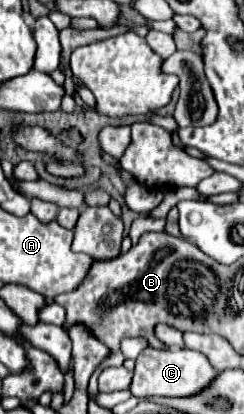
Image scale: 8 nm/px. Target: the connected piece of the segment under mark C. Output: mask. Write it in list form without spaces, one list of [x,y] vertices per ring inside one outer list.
[[[146,347],[134,367],[134,377],[130,383],[130,393],[134,397],[192,397],[216,379],[218,371],[210,365],[204,353],[192,349],[178,349],[178,351],[156,351]]]

